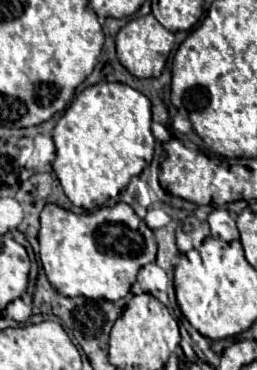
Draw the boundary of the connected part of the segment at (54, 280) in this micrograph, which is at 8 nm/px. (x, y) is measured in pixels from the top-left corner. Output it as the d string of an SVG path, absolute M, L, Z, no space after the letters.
M117 203L113 207L101 207L91 213L71 213L67 209L61 209L57 205L45 205L41 213L41 229L39 229L39 257L43 263L43 269L47 273L49 283L59 289L67 297L89 297L89 299L107 299L117 301L125 297L131 291L131 285L135 283L137 271L155 261L157 243L153 237L153 231L145 225L143 219L135 215L135 211L127 203Z

